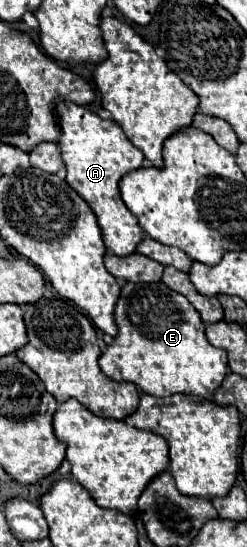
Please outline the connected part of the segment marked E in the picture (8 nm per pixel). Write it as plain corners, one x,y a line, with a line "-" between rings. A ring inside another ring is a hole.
126,283
116,303
116,323
118,323
118,335
100,357
100,369
104,371
104,375
108,375
112,381
134,383
142,393
154,397
188,393
200,399
214,401
212,395
216,393
216,387
220,387
220,383
228,373
228,353
208,343
204,323
198,311
190,305
190,301
184,295
168,289
164,283
156,283
156,285

